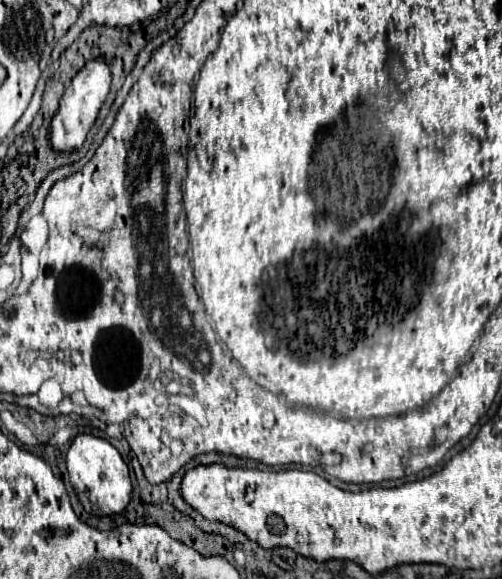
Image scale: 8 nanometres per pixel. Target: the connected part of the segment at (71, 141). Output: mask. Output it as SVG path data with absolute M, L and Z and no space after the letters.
M102 56L86 62L86 66L72 78L70 86L62 94L60 110L56 112L56 116L52 120L52 128L50 128L50 142L56 150L70 152L84 144L86 134L92 128L92 124L110 92L110 82L112 82L112 72L110 72L108 62Z

